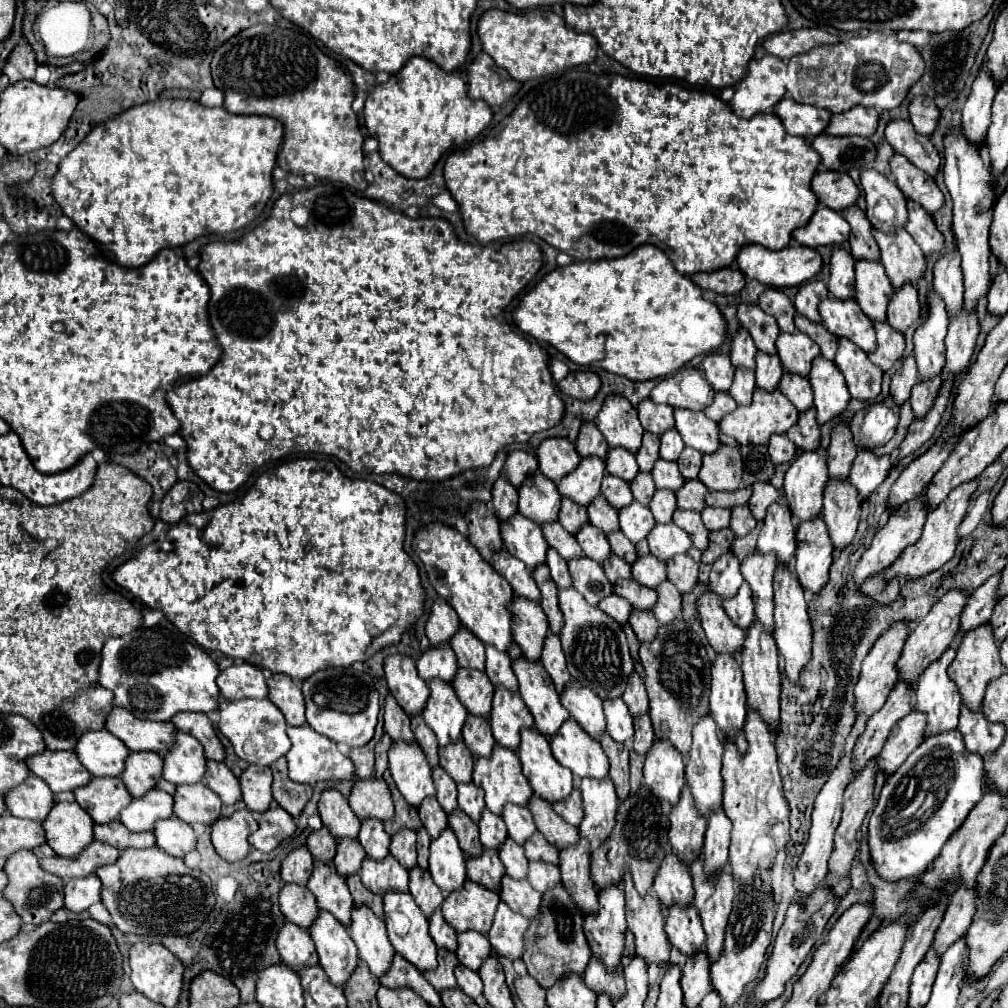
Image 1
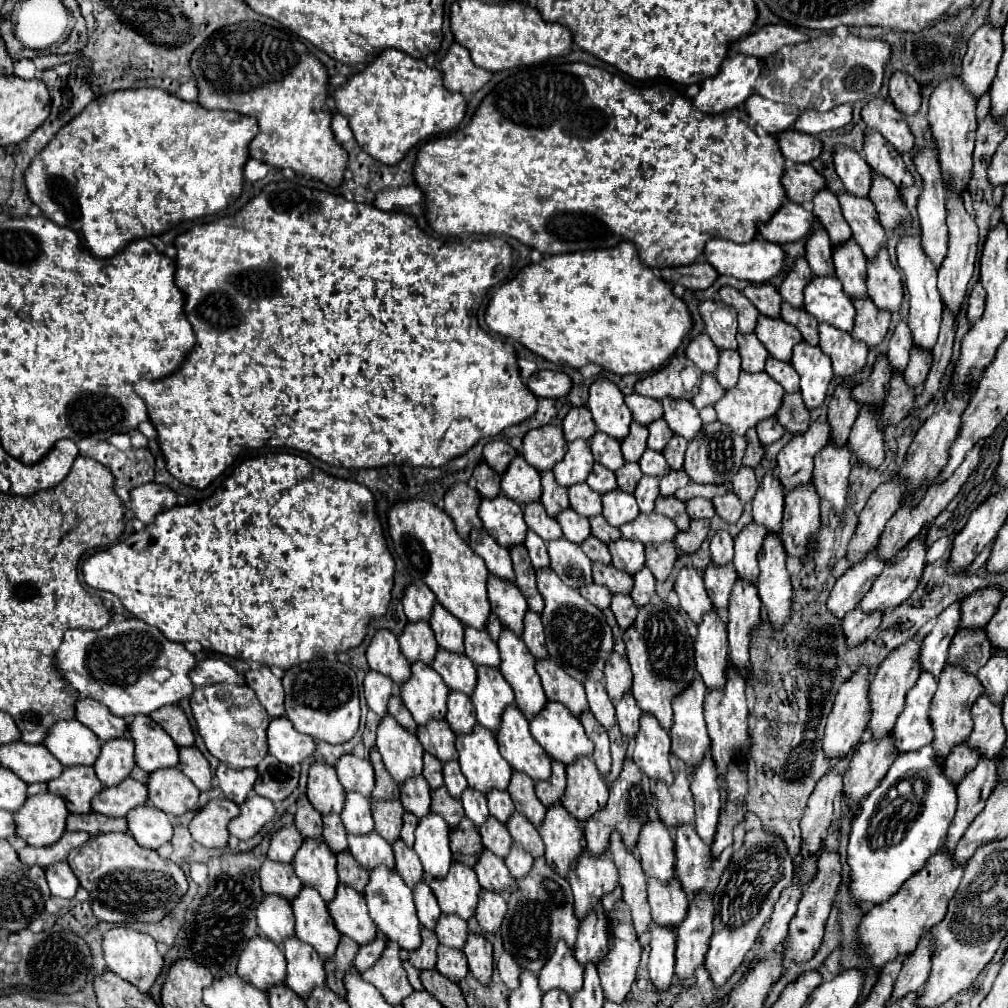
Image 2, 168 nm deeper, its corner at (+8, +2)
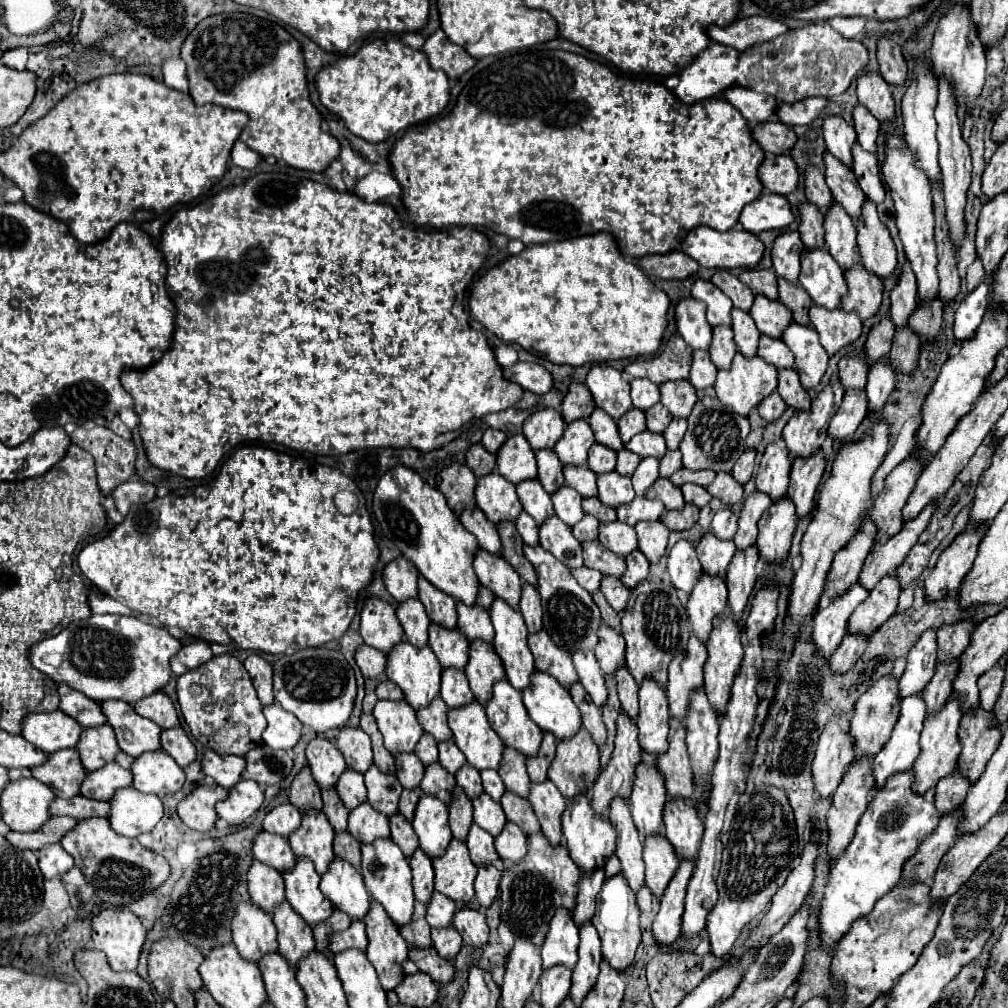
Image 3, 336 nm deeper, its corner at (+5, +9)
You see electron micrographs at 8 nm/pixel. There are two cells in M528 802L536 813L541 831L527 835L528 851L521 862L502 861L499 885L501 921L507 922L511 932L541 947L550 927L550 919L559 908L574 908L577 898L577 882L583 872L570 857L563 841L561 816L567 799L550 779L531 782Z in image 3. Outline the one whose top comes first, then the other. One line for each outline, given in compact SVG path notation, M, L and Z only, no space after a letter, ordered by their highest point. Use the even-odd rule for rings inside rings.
M550 779L544 782L531 782L528 802L536 813L540 829L546 835L552 846L563 843L561 816L567 804L567 799L558 791Z
M542 831L527 835L528 851L521 862L502 861L499 885L501 921L507 922L511 932L541 947L550 927L550 919L559 908L574 908L577 882L583 872L570 857L565 843L552 846Z

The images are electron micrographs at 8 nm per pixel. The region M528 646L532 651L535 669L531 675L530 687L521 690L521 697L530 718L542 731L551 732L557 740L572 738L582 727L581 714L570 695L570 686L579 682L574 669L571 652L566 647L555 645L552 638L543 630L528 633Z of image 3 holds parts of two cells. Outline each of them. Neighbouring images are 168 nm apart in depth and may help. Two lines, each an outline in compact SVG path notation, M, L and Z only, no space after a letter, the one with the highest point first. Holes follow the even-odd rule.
M544 629L534 634L528 633L528 646L533 654L535 670L550 674L567 689L579 682L571 652L568 650L566 654L564 644L555 645Z
M535 670L531 675L530 687L521 690L521 697L530 718L542 731L551 732L557 740L572 738L582 727L581 714L578 710L570 691L564 688L556 678Z

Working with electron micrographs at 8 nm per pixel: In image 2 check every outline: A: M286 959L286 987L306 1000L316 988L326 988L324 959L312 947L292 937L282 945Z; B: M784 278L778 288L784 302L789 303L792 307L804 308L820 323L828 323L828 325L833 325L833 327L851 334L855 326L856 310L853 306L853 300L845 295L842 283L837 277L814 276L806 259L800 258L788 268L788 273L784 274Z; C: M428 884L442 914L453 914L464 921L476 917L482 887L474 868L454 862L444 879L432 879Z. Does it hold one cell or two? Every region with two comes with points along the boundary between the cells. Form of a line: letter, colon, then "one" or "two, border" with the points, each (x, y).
A: one
B: two, border (814, 276), (803, 290), (804, 307)
C: one

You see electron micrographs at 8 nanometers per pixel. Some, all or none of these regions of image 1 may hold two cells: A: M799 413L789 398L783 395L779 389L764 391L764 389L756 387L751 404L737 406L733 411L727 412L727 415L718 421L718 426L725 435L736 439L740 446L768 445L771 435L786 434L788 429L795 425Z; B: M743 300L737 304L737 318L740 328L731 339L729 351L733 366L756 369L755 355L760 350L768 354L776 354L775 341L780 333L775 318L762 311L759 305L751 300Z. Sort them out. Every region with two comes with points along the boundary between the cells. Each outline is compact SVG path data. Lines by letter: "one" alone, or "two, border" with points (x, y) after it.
A: one
B: two, border (740, 326), (750, 334), (757, 350)

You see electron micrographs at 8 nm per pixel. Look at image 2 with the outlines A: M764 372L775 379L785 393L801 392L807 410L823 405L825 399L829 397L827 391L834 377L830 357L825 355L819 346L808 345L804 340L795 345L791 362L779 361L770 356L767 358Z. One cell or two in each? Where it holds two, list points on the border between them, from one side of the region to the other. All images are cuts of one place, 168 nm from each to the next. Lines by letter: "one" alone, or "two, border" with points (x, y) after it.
A: two, border (791, 362), (790, 364), (799, 378), (800, 391)

